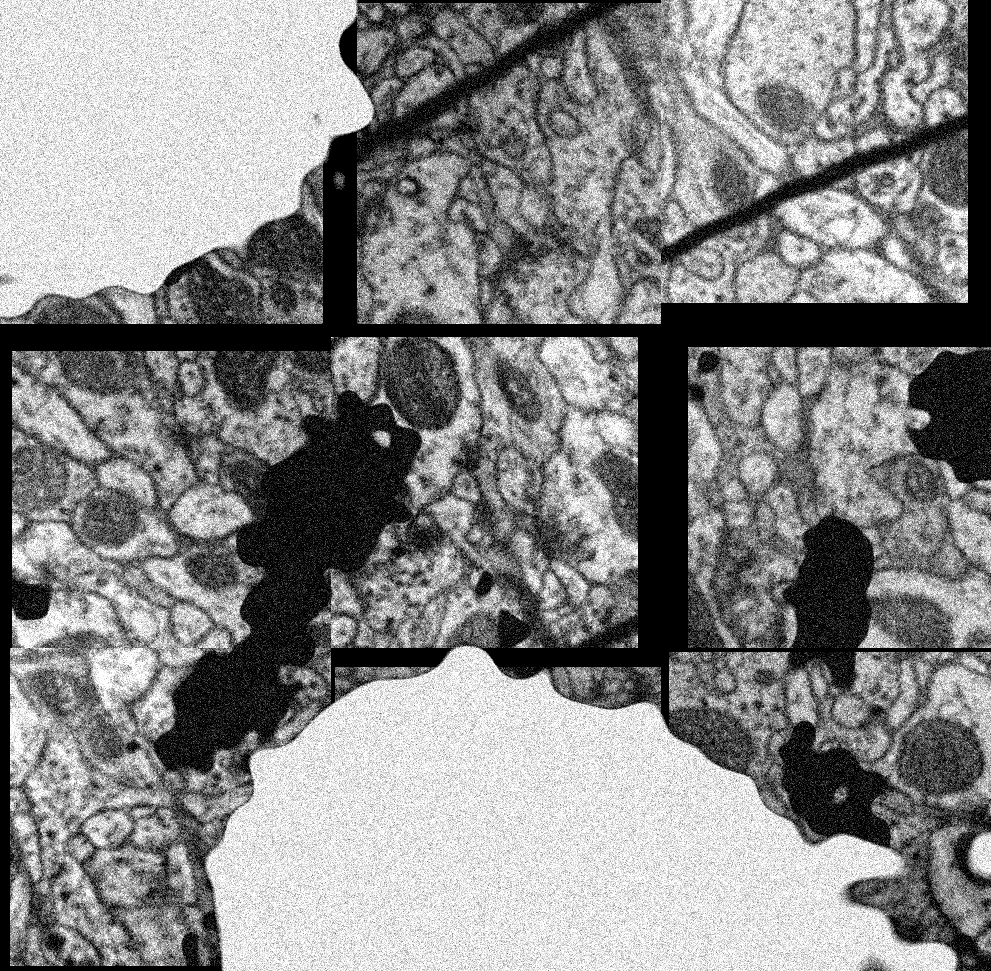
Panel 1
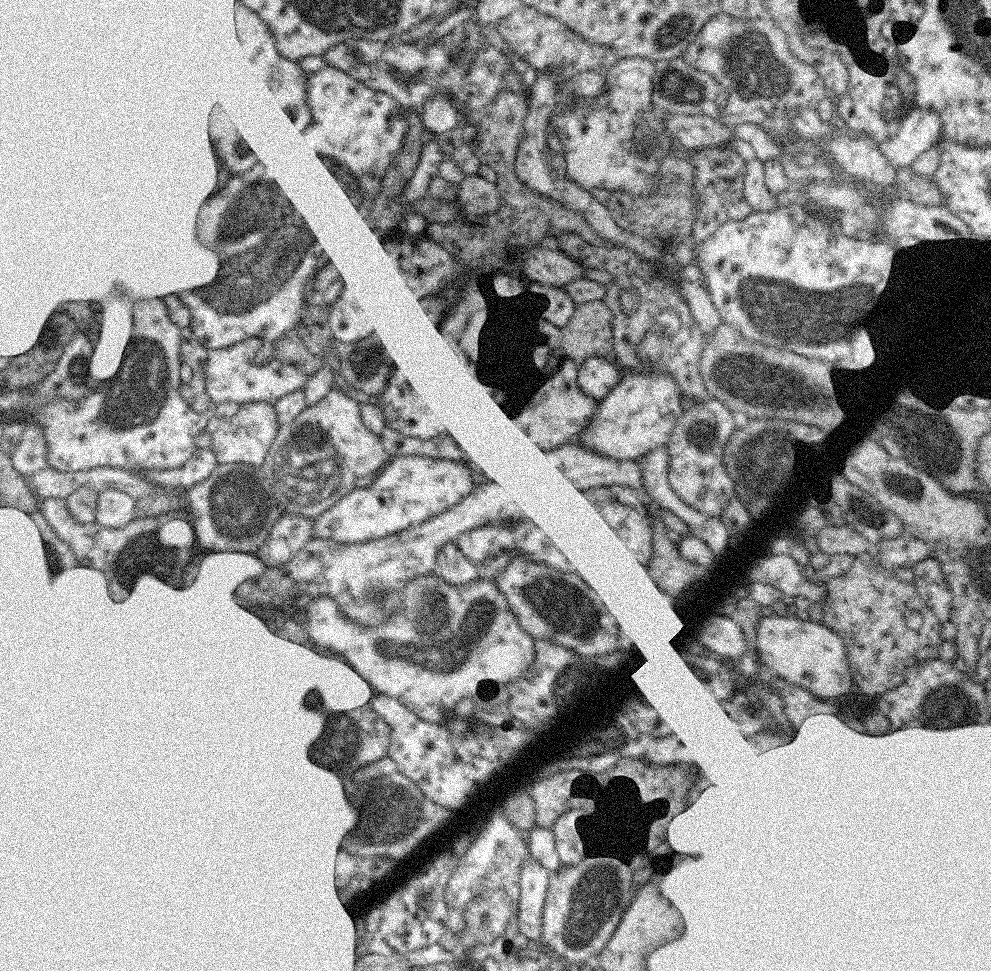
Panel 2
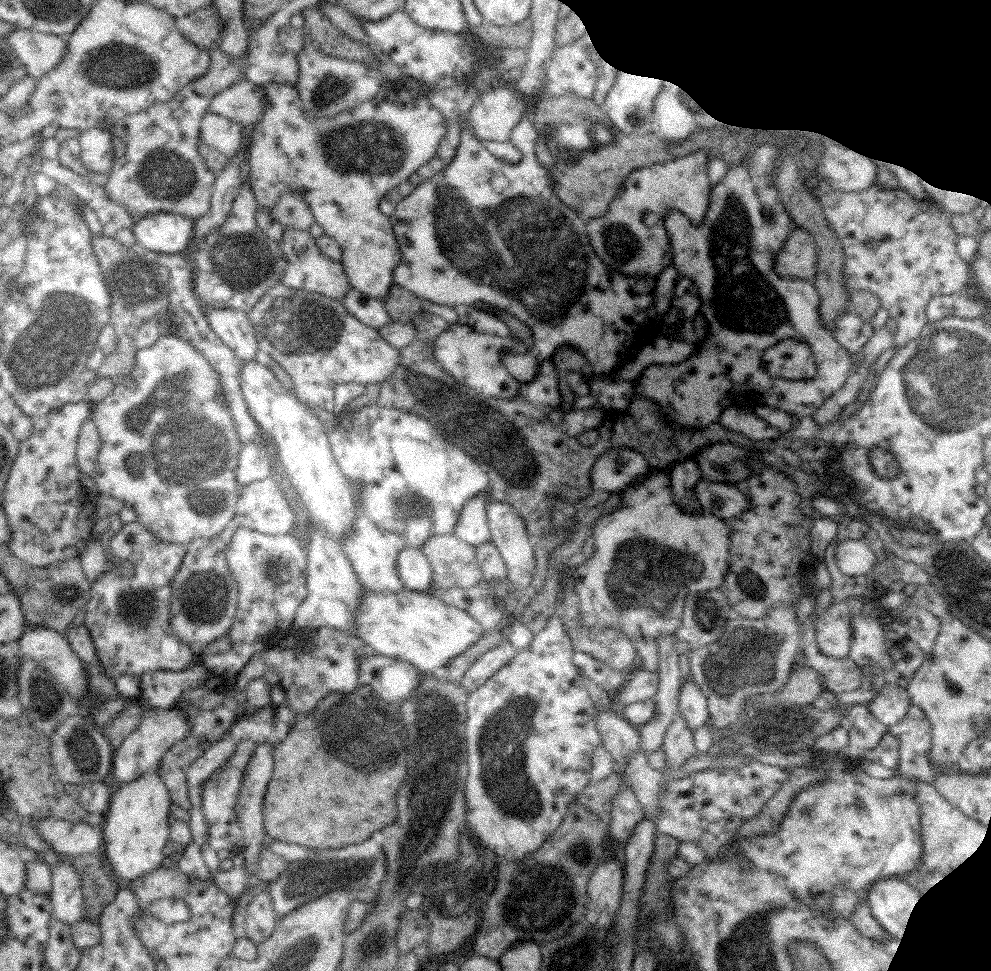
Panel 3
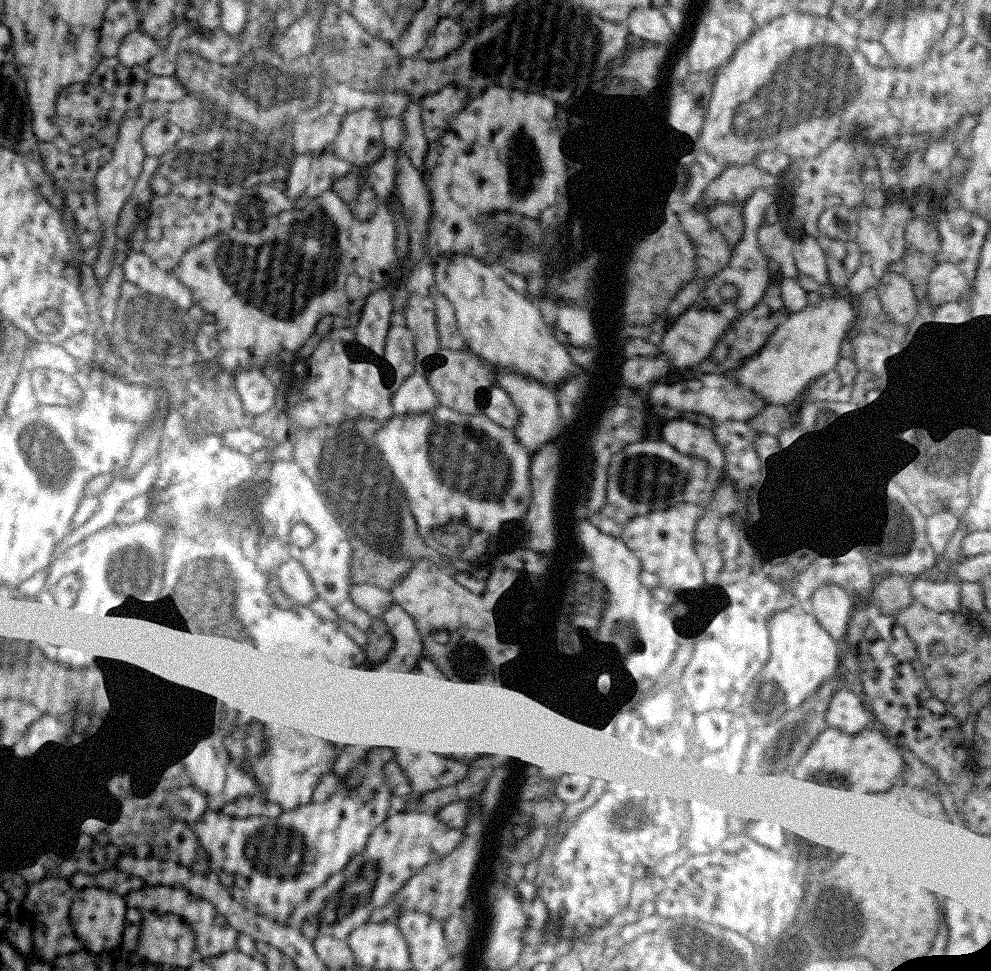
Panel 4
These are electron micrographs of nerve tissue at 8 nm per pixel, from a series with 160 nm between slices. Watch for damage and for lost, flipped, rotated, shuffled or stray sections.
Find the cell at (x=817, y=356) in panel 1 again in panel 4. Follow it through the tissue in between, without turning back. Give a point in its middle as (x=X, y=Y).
(x=417, y=395)

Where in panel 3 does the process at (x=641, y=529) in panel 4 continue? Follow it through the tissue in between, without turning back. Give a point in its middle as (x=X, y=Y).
(x=128, y=620)

